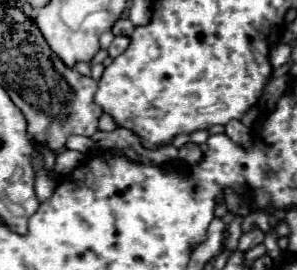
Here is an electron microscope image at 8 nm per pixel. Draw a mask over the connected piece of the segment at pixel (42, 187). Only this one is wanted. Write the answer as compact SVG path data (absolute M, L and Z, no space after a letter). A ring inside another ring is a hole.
M43 171L37 173L37 177L35 177L35 193L37 193L39 203L43 203L43 199L51 197L51 191L55 191L55 185L57 185L55 179L47 177Z

